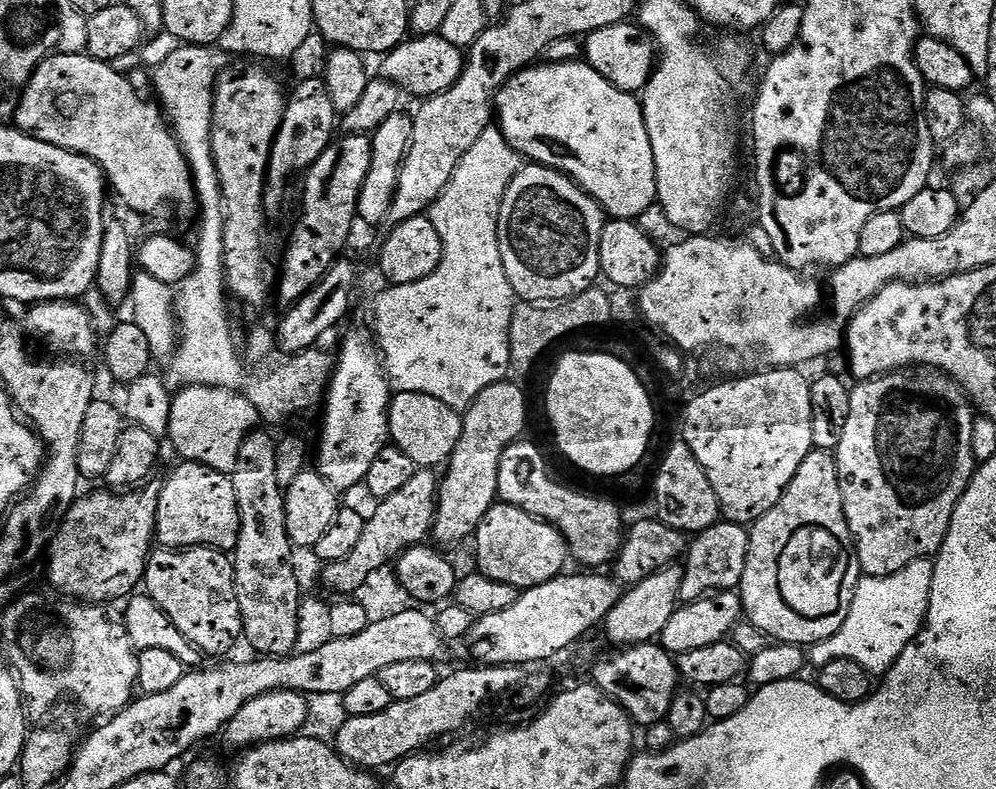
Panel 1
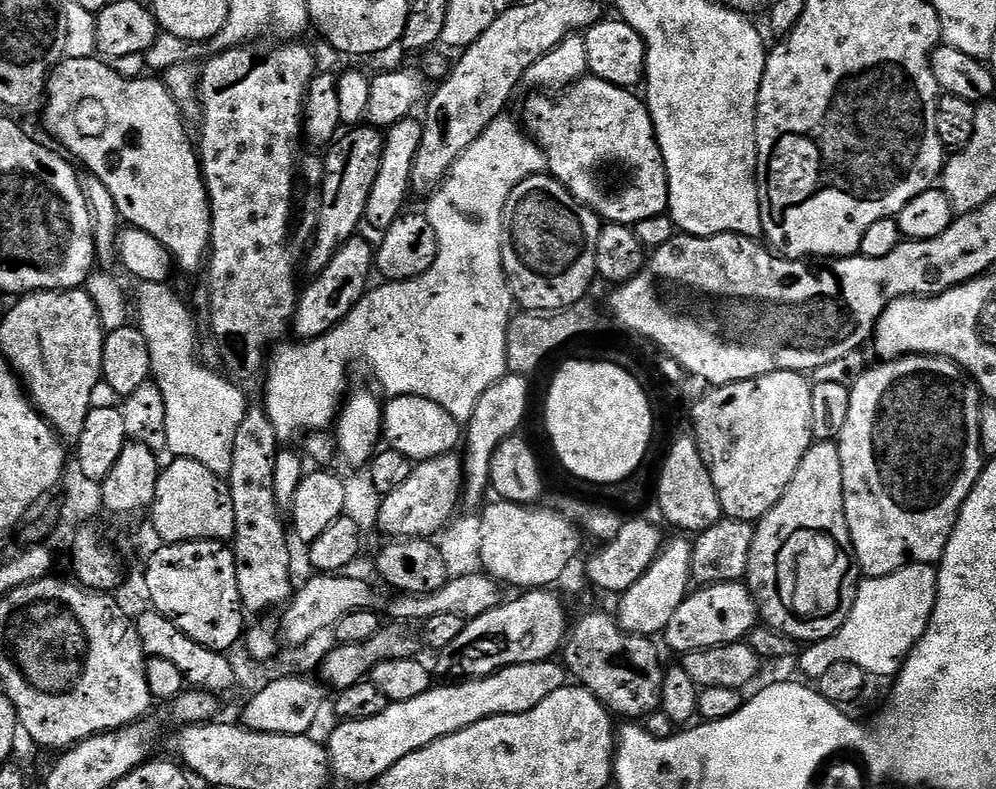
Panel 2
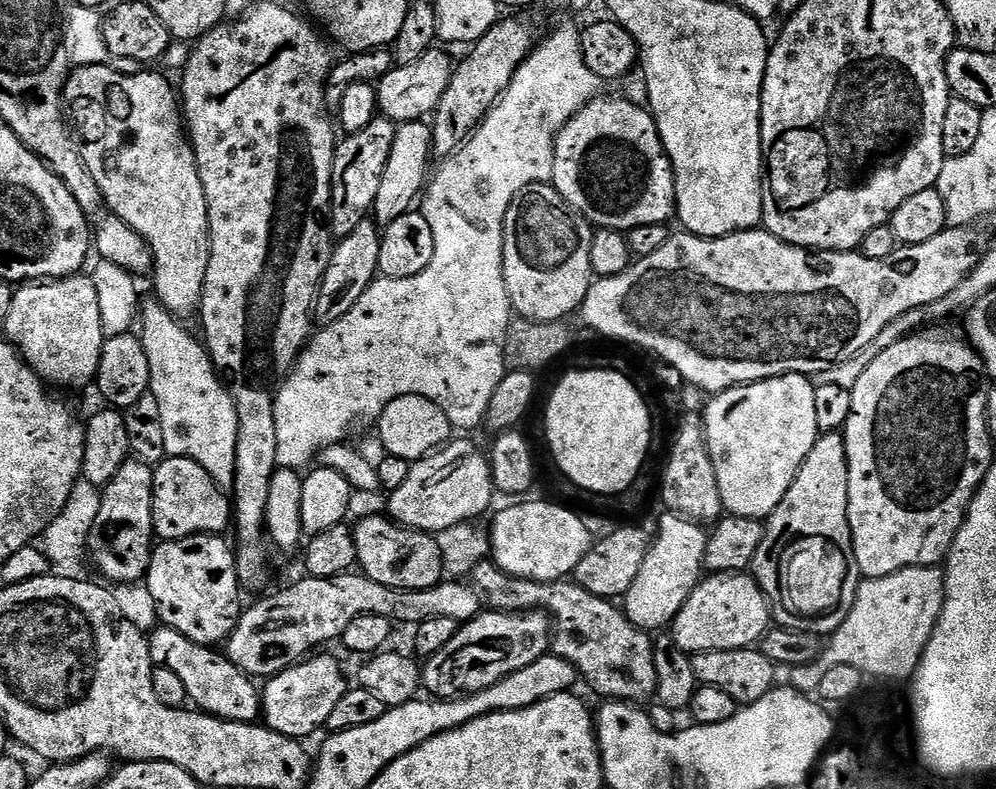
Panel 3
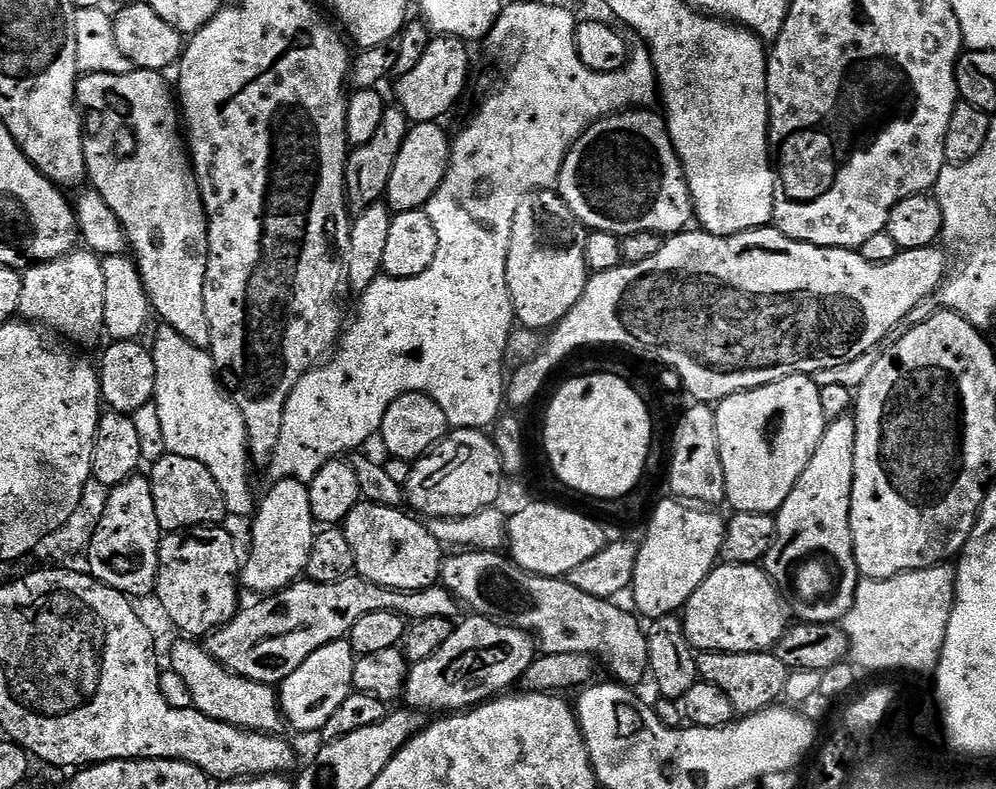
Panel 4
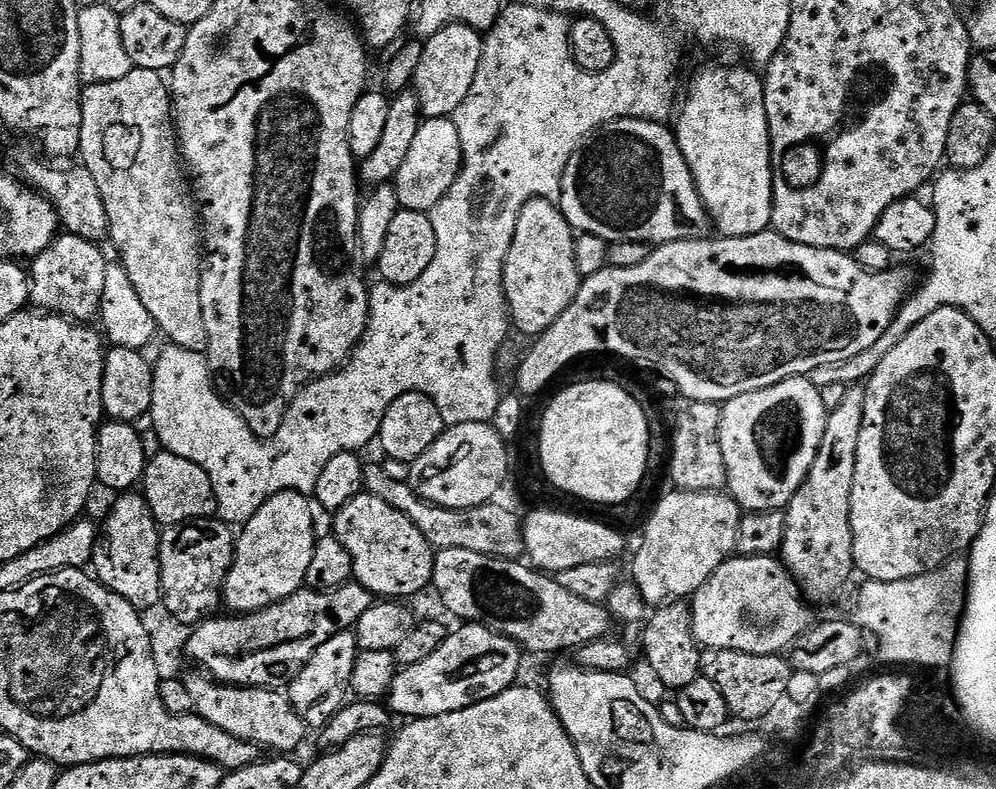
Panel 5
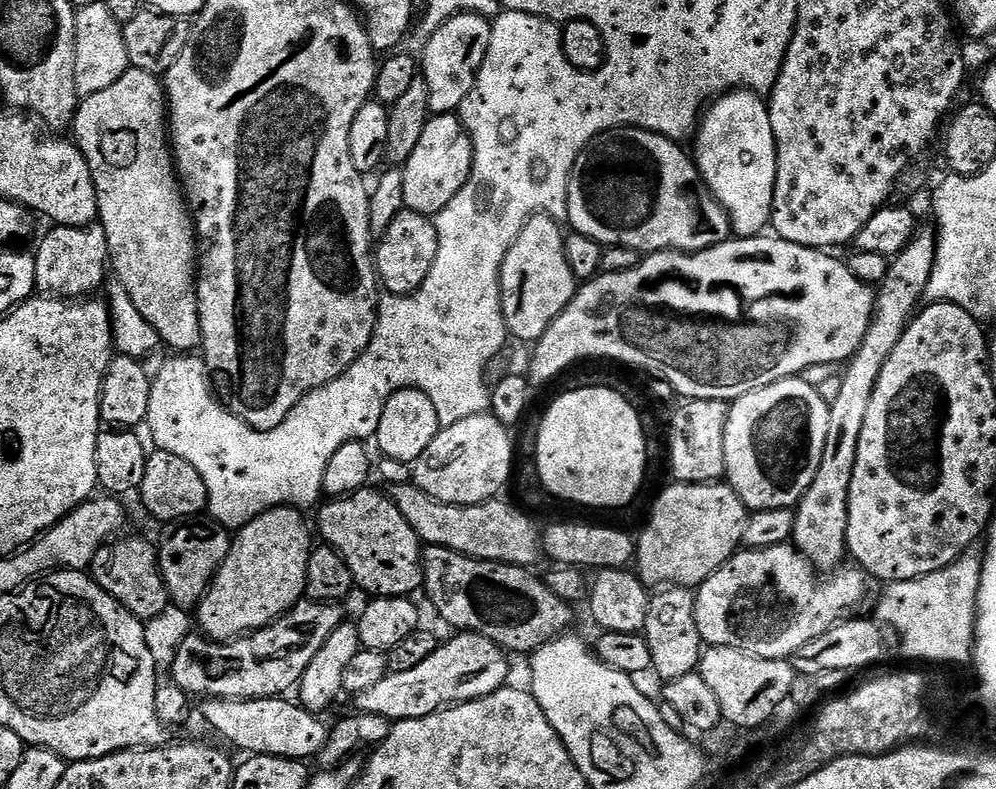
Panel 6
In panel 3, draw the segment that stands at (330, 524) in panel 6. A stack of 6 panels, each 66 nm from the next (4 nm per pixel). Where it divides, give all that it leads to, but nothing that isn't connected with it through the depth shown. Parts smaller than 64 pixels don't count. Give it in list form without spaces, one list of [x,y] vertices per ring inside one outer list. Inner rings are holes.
[[[384,514],[357,519],[352,533],[359,571],[374,582],[382,582],[382,586],[426,590],[445,579],[442,553],[435,535],[406,528]]]

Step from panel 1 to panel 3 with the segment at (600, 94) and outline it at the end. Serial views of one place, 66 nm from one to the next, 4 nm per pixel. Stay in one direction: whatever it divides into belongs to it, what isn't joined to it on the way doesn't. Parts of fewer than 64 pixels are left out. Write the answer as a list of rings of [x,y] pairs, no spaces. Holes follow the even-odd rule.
[[[599,96],[575,112],[570,122],[566,122],[564,129],[556,135],[552,187],[597,229],[613,228],[627,234],[632,228],[667,225],[676,214],[676,183],[672,163],[662,146],[652,113],[643,103],[619,100],[616,96]]]

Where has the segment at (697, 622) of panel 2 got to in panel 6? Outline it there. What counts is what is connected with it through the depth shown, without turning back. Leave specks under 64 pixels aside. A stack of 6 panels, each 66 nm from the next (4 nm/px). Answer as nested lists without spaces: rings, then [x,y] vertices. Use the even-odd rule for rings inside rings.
[[[791,543],[737,551],[695,589],[694,618],[698,622],[700,639],[708,646],[730,646],[767,660],[788,660],[795,652],[802,650],[806,642],[814,642],[818,634],[826,634],[826,630],[835,624],[851,620],[859,613],[856,611],[864,604],[870,580],[859,567],[848,567],[841,566],[831,574],[825,574]]]

